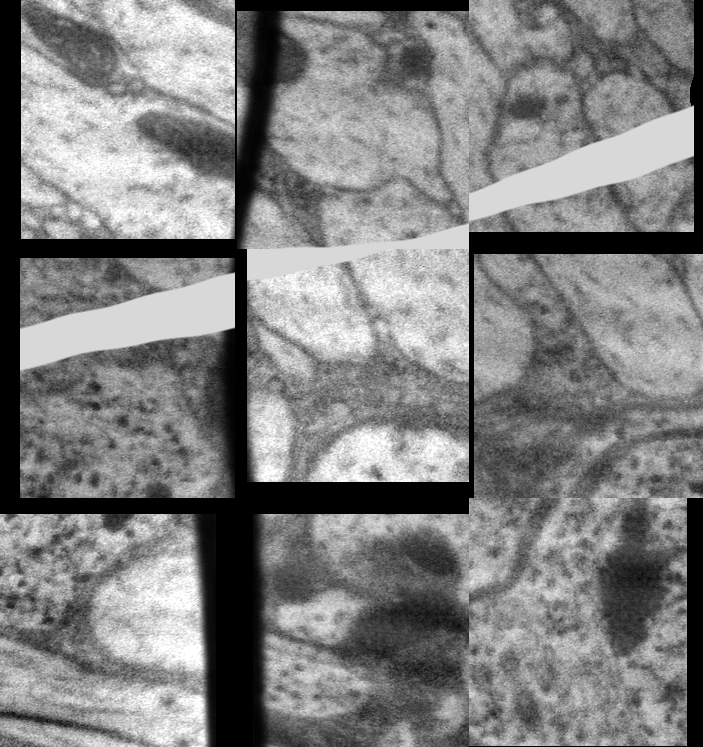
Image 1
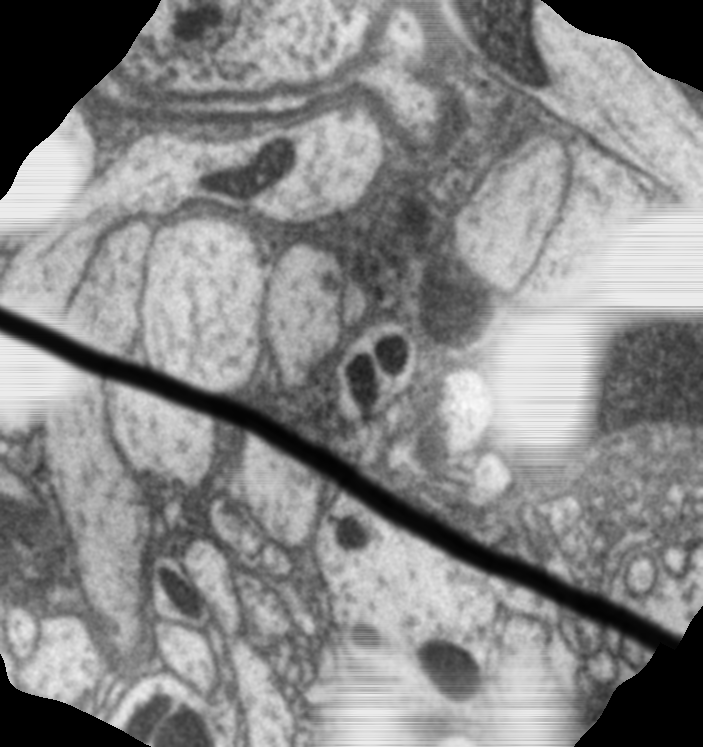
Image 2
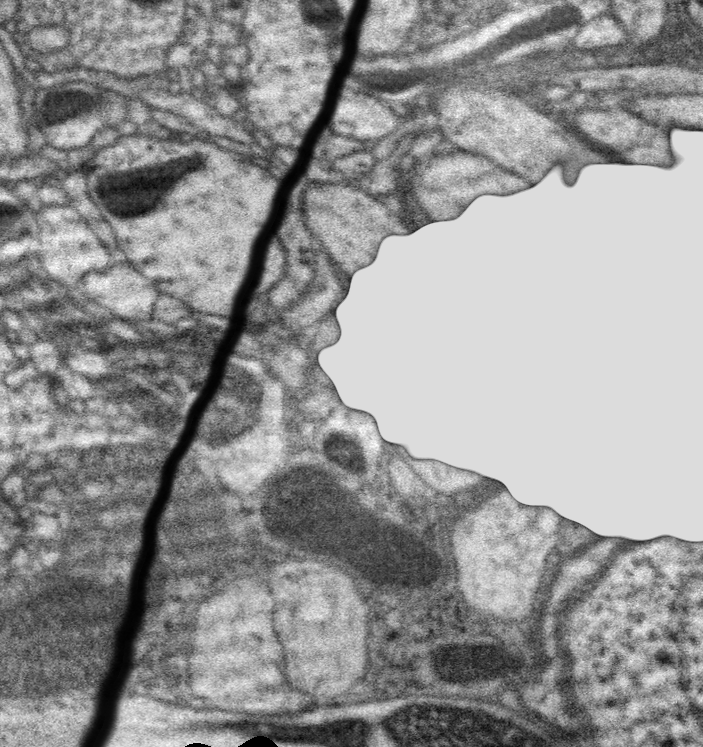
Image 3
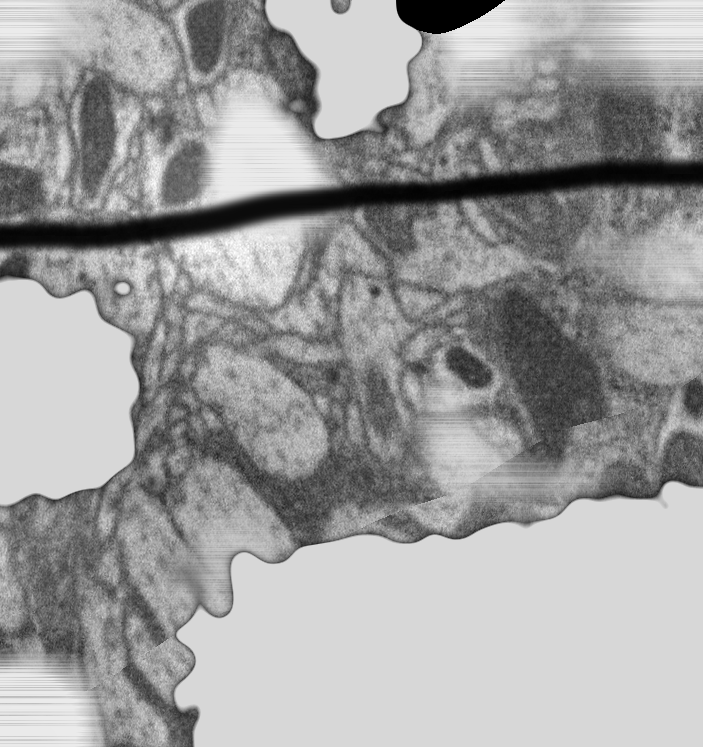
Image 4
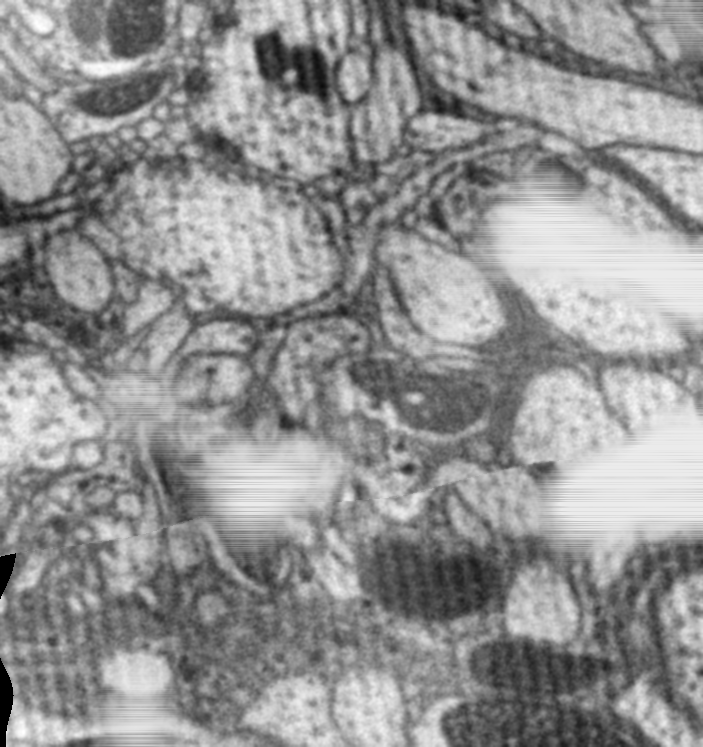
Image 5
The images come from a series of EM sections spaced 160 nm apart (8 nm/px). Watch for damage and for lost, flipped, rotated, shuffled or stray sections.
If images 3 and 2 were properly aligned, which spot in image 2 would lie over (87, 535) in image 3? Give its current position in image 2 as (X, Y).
(663, 433)

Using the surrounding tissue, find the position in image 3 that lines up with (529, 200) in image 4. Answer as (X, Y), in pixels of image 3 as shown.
(199, 529)

